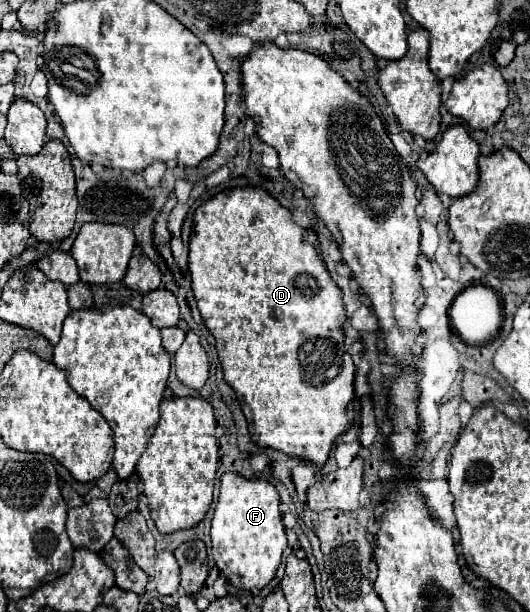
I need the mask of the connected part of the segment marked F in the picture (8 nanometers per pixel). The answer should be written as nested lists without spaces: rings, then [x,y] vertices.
[[[236,473],[220,477],[220,497],[212,519],[212,557],[220,573],[238,589],[262,589],[268,585],[280,565],[286,549],[286,533],[280,515],[280,497],[266,479],[244,479]]]

